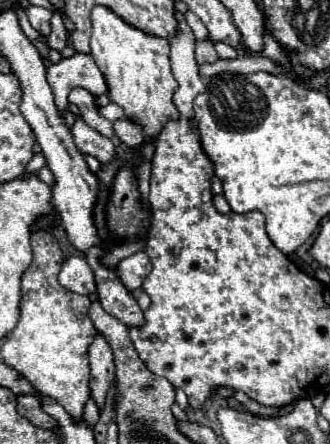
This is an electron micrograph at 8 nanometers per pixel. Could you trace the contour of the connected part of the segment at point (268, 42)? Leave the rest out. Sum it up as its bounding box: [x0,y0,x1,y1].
[259,33,285,61]

